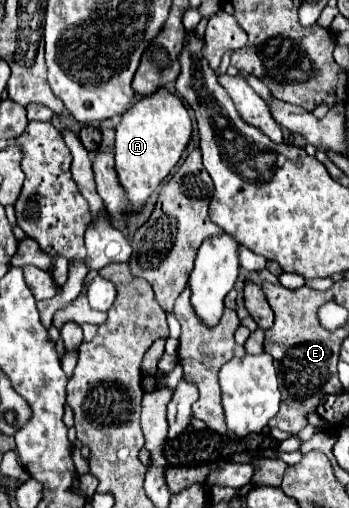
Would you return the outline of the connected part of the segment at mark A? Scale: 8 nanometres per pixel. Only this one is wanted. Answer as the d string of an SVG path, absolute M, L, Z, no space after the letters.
M166 88L154 92L148 98L138 100L124 114L116 126L116 174L118 182L126 192L130 210L138 214L146 204L148 196L160 186L170 170L180 160L192 134L192 120L182 100L170 94Z

